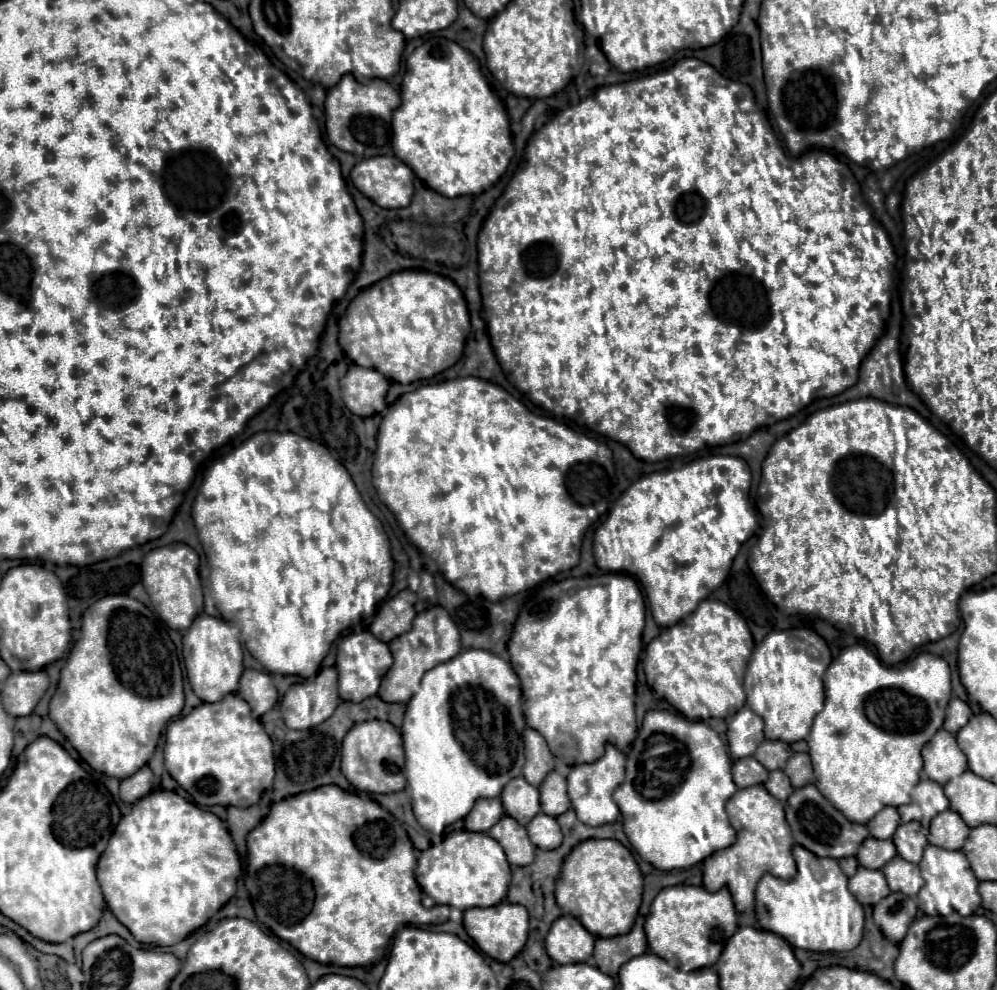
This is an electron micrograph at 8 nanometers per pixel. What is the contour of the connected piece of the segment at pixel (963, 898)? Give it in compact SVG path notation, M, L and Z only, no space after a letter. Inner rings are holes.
M927 845L919 869L921 869L921 877L925 879L925 885L917 895L919 899L917 905L925 915L949 915L957 911L959 915L967 917L973 915L975 909L981 905L981 897L977 893L979 881L971 873L971 867L967 865L967 857L963 857L961 851L947 851L935 845Z

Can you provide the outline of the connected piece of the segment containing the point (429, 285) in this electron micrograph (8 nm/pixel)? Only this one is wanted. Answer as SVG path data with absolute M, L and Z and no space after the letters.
M399 271L399 273L393 273L391 277L385 277L383 281L377 281L375 285L363 289L347 307L345 315L342 315L339 319L339 337L338 342L345 351L345 355L349 359L353 359L357 365L361 367L371 367L371 369L377 369L379 373L383 373L387 379L391 381L399 381L399 383L413 383L417 379L429 379L437 373L441 373L443 369L455 365L455 361L461 357L461 353L464 352L466 343L467 331L470 330L470 316L467 307L466 300L459 287L450 279L445 279L437 273L427 273L427 271Z

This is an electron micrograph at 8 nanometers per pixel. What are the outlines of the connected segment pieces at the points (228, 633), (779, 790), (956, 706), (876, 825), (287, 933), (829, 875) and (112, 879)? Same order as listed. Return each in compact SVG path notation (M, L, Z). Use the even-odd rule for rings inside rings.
M201 613L183 635L183 661L191 689L201 701L215 703L221 701L227 693L237 693L239 677L243 673L243 649L239 627Z
M771 771L769 781L765 783L765 789L779 801L787 801L787 797L793 793L793 787L789 783L789 777L783 771Z
M953 697L951 699L951 705L947 707L947 717L945 717L945 723L943 723L943 729L949 731L951 735L955 735L963 725L967 725L971 717L971 709L965 701L961 701L959 697Z
M885 807L867 823L871 837L875 839L891 839L897 827L899 827L899 813L895 807Z
M323 785L323 787L317 787L313 791L305 791L305 793L287 797L287 799L283 799L279 803L273 803L269 815L261 821L259 827L255 827L247 835L246 841L247 877L245 877L245 885L247 885L249 893L251 893L257 919L263 925L267 925L275 935L279 935L279 939L295 945L305 957L309 957L309 959L313 959L317 963L341 965L341 967L369 967L369 965L375 965L383 957L383 953L385 953L383 949L389 947L391 937L395 935L395 931L401 925L429 925L429 923L435 923L437 925L437 923L443 923L443 921L449 919L449 907L437 905L433 909L425 909L421 905L421 887L415 881L415 863L417 863L417 859L415 859L415 853L413 853L413 843L411 843L409 835L405 833L405 829L401 827L401 823L395 819L395 825L391 825L391 813L382 808L375 800L339 789L337 785ZM301 873L315 885L315 889L313 889L313 885L303 885L303 875Z
M801 845L793 847L797 875L791 881L763 875L757 885L757 923L783 937L791 947L807 951L851 951L863 937L863 907L847 889L847 877L835 859L815 857Z
M153 791L125 815L97 865L109 911L143 945L175 945L203 927L233 895L241 863L225 823L173 791Z

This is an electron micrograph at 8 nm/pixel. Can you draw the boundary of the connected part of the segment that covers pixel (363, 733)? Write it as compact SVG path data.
M365 721L357 723L343 739L343 759L341 771L351 785L359 791L369 793L395 793L405 787L403 773L405 757L403 757L403 741L399 731L387 721Z

